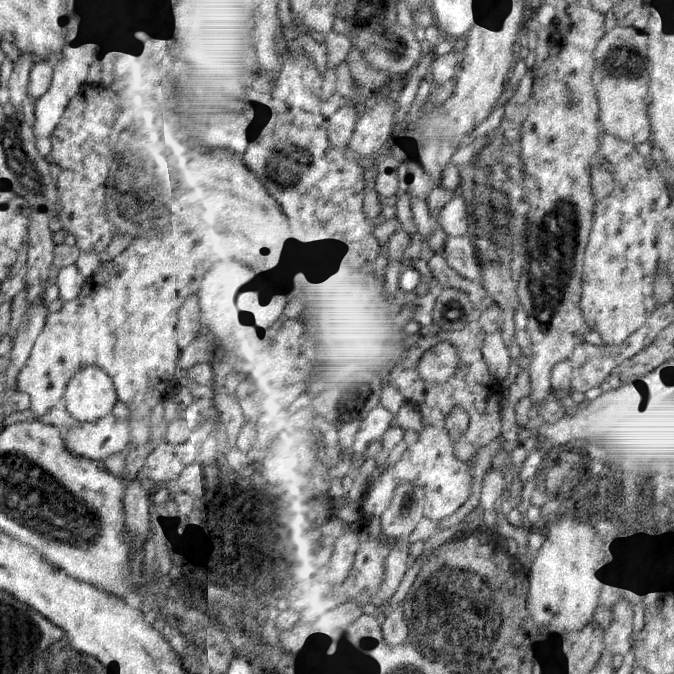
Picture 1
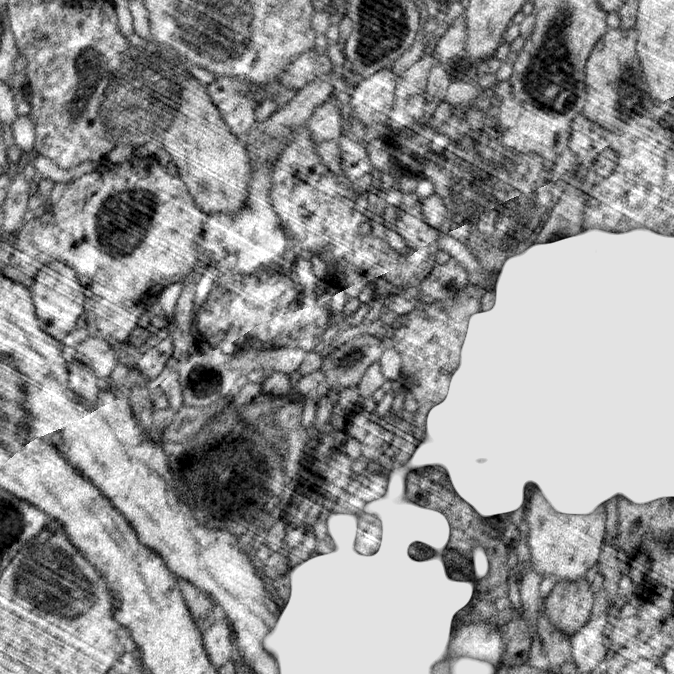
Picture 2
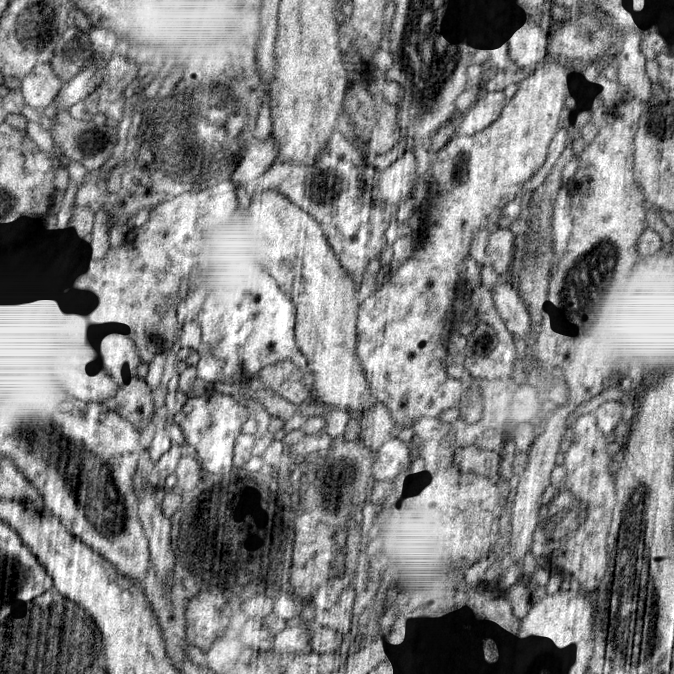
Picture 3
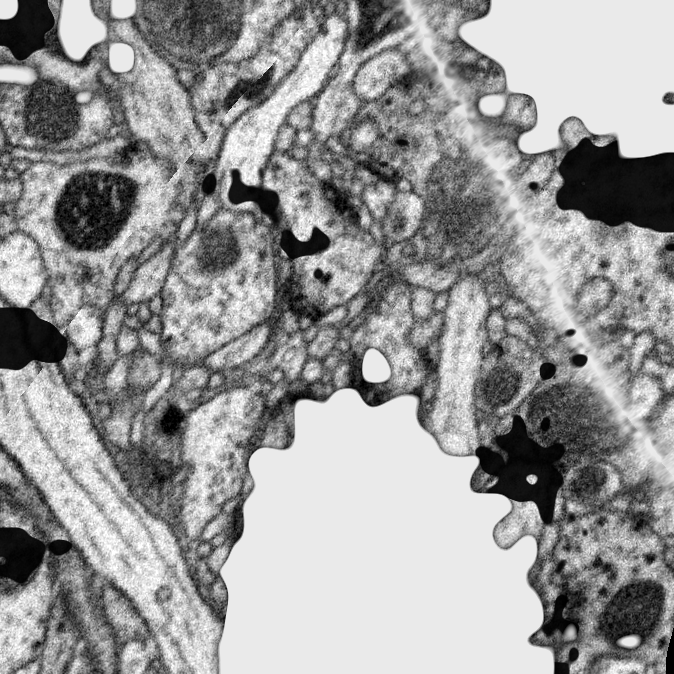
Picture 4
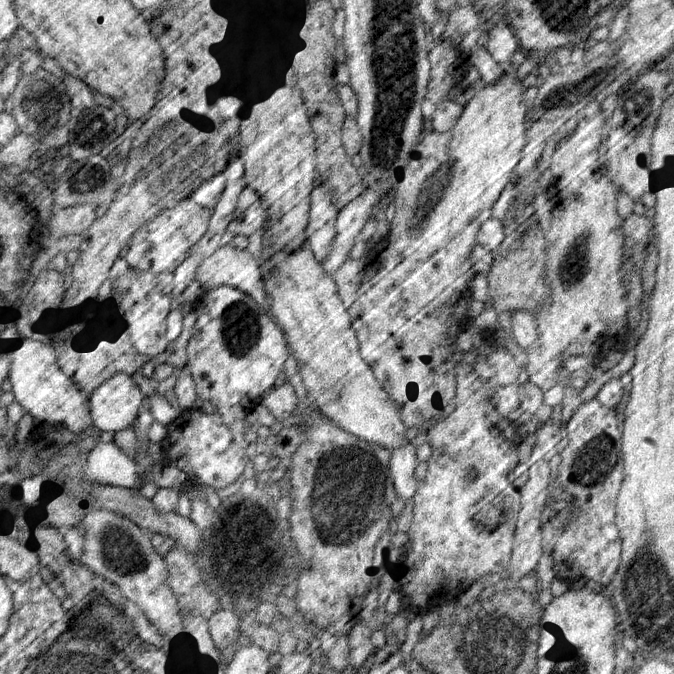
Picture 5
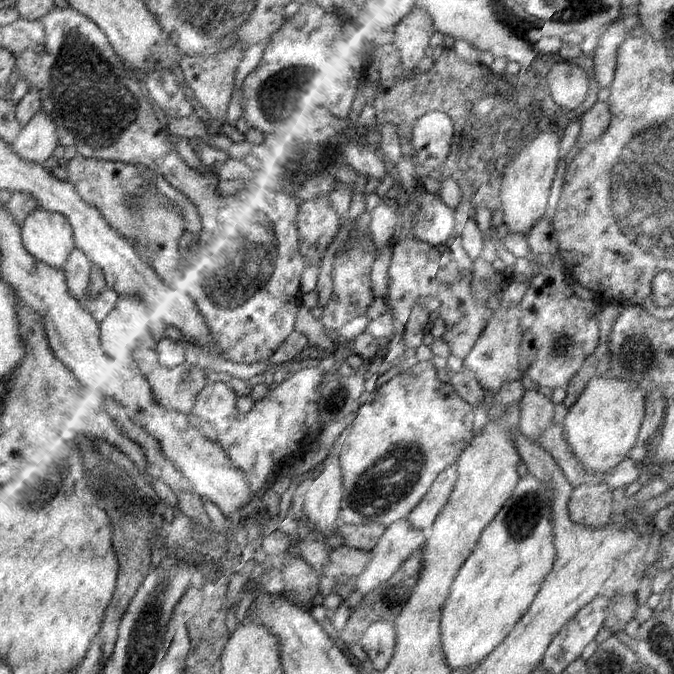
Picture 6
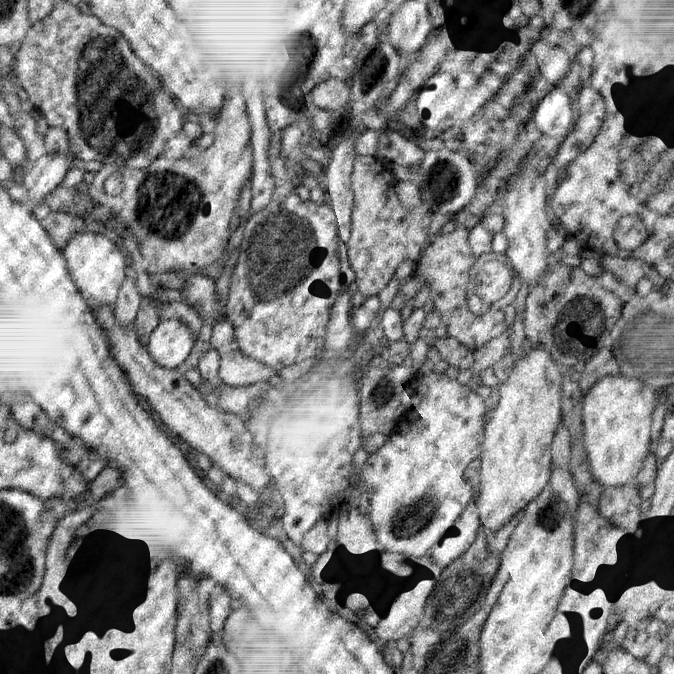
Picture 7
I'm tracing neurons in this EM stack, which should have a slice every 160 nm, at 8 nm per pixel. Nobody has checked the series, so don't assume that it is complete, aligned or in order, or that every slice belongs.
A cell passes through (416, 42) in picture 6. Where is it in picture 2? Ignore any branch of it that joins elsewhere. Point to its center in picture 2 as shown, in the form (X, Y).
(373, 100)

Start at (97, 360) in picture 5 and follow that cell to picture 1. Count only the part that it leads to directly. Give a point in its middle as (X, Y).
(129, 318)

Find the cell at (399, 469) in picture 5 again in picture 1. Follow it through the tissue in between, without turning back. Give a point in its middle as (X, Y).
(379, 420)

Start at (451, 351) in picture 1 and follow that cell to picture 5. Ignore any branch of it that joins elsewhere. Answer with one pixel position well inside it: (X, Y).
(412, 305)

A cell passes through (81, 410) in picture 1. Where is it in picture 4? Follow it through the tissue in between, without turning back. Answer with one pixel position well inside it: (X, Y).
(17, 268)

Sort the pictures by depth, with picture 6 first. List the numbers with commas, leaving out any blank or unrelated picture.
6, 7, 4, 2, 1, 3, 5

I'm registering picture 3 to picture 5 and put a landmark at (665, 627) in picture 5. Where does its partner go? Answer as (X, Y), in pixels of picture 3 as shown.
(641, 655)

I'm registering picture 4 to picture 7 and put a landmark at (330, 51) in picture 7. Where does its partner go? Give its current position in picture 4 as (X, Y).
(296, 76)

